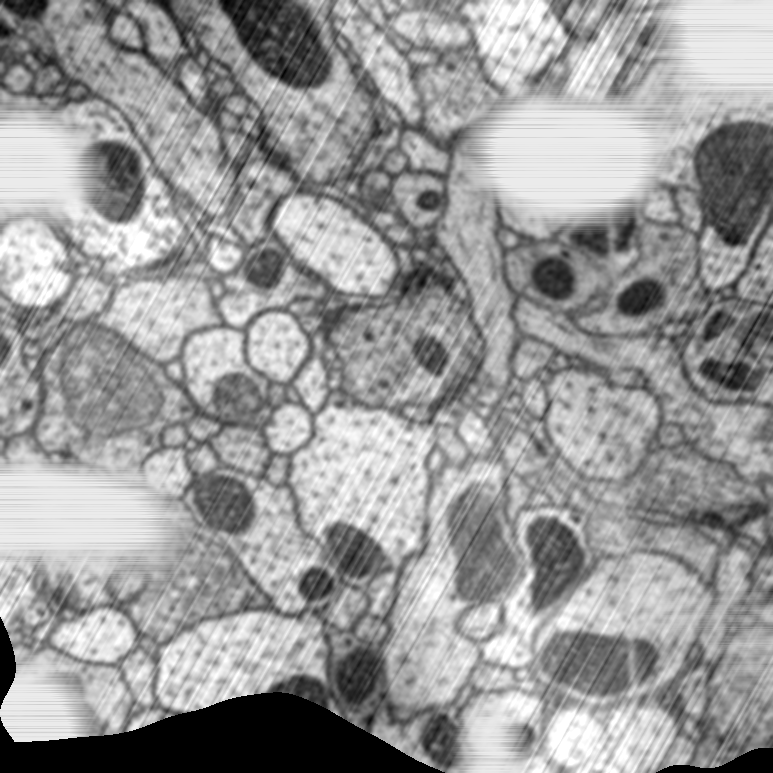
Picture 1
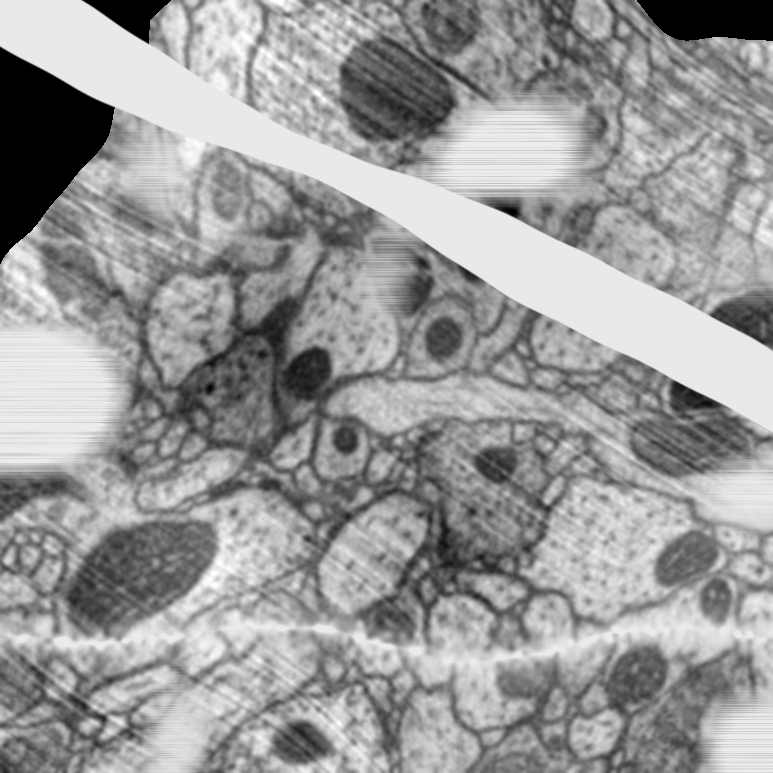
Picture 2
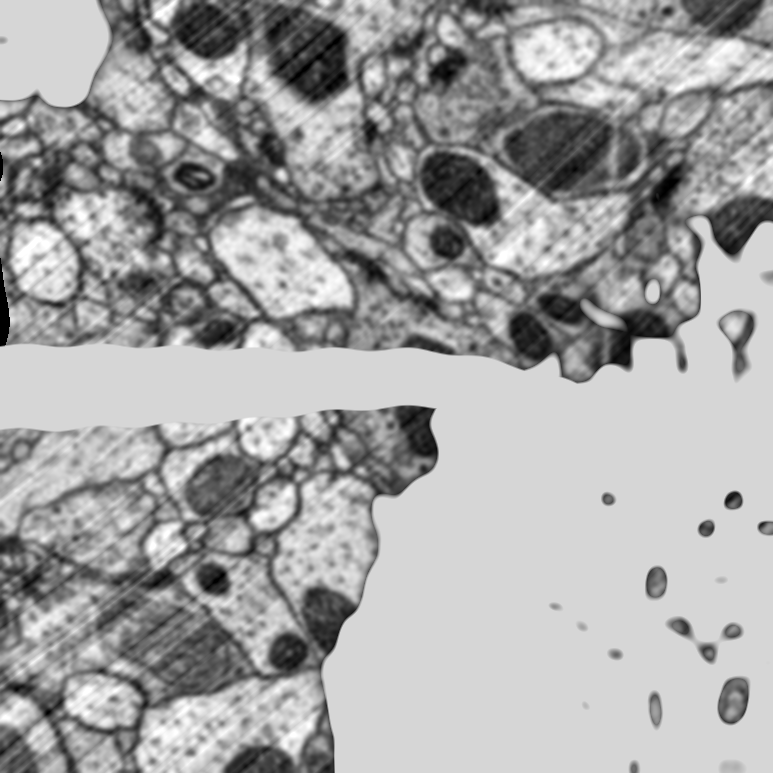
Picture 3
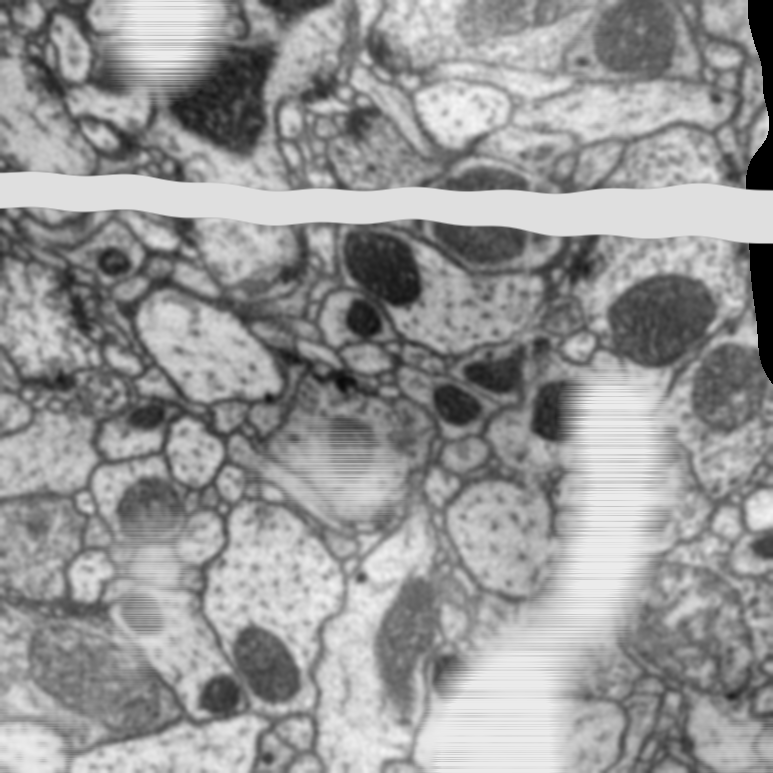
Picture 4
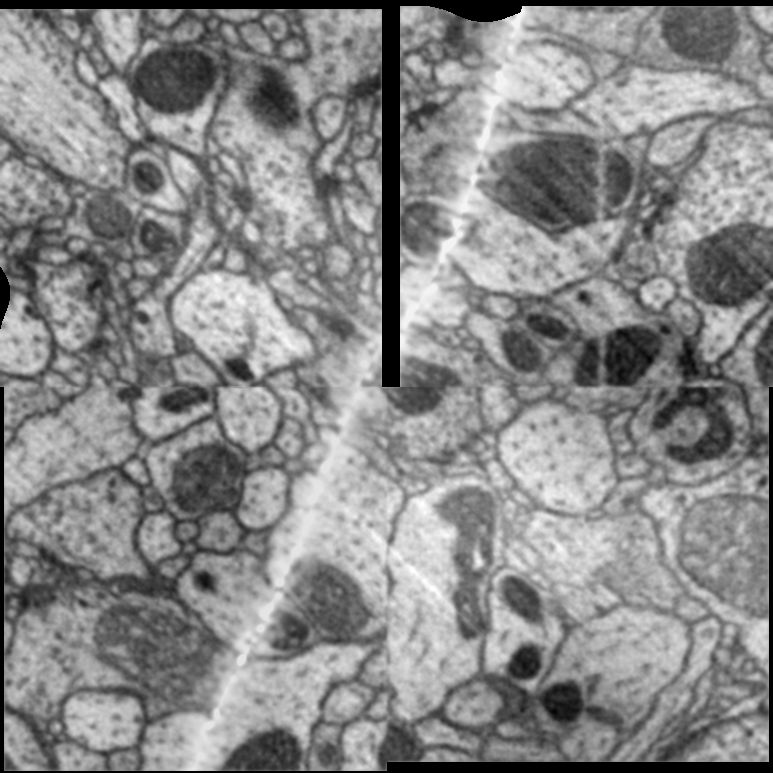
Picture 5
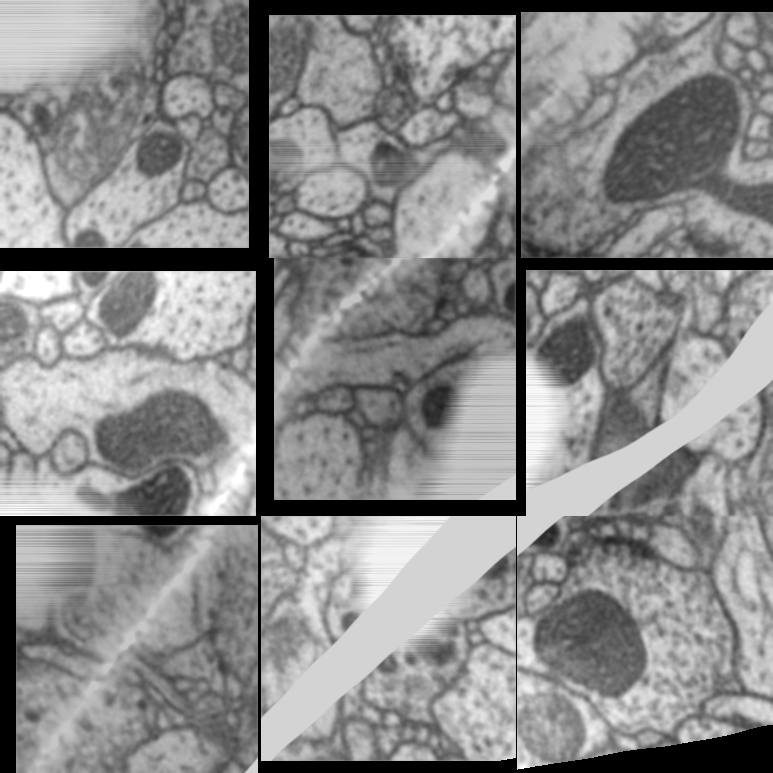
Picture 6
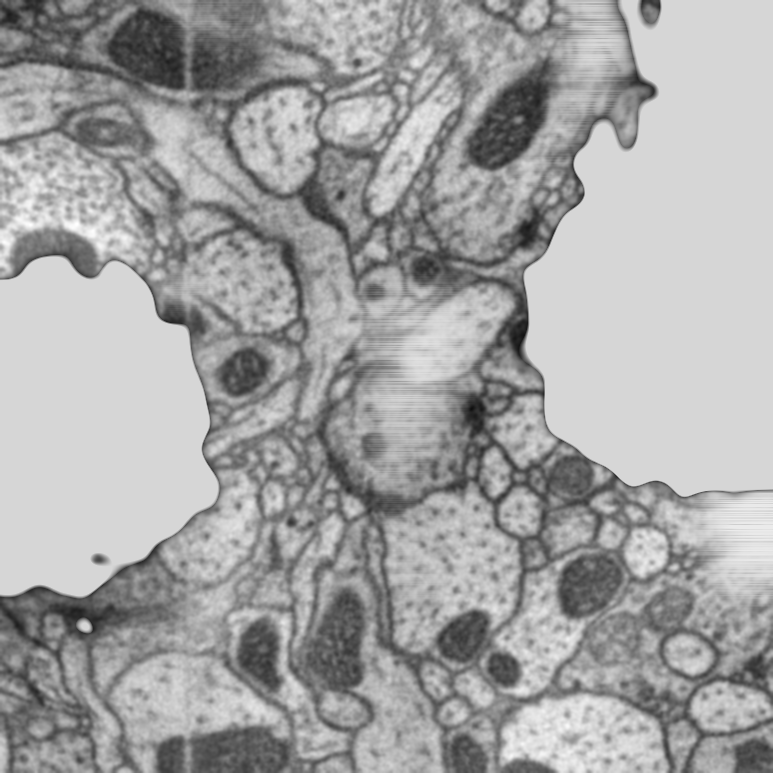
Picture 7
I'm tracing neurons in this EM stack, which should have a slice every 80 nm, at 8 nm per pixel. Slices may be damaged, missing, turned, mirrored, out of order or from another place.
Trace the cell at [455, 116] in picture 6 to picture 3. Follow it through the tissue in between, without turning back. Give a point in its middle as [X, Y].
[191, 264]

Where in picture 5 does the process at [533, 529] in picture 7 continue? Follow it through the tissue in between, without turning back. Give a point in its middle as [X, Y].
[263, 495]

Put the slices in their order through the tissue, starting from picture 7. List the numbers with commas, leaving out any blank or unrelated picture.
7, 1, 2, 6, 4, 3, 5

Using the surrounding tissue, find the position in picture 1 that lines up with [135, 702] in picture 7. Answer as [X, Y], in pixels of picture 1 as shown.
[681, 602]

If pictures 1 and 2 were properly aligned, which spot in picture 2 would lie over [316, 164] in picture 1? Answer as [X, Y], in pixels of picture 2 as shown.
[295, 551]

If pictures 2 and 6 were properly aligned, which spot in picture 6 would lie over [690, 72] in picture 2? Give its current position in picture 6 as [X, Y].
[300, 744]

